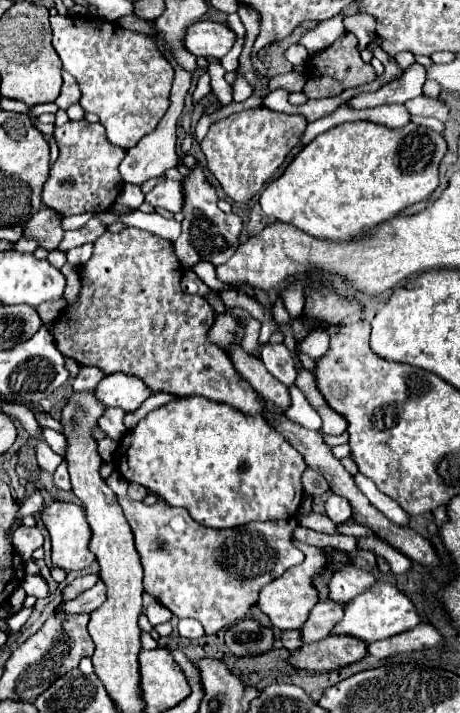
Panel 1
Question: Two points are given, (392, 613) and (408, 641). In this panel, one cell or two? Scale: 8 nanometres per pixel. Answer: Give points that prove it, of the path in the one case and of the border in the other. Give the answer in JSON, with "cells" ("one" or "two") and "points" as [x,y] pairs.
{"cells":"two","points":[[367,644],[395,637],[397,634],[415,629],[415,626],[422,623]]}

